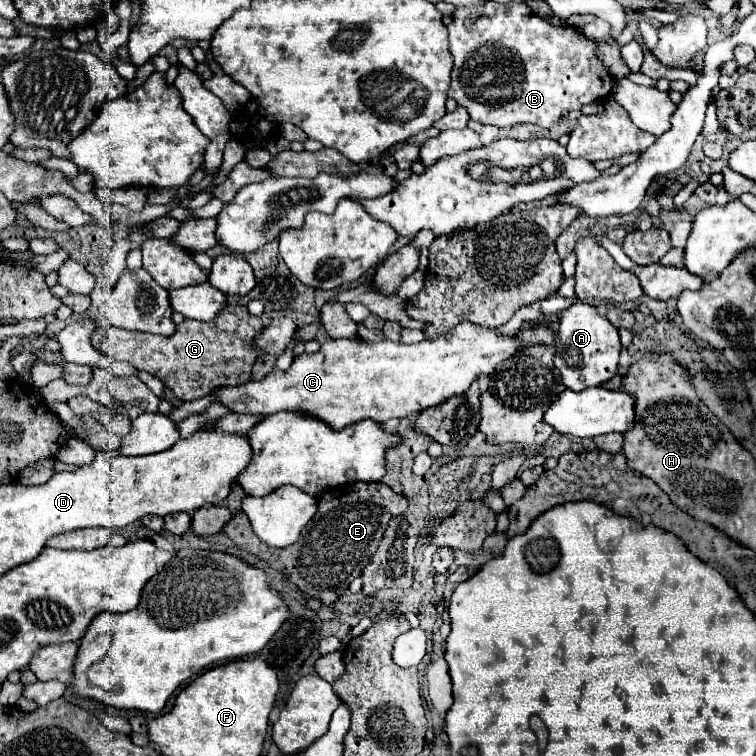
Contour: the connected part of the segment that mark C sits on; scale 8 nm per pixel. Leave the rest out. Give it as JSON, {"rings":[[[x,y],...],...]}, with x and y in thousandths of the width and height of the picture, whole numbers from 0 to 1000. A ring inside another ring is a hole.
{"rings":[[[608,426],[590,442],[553,455],[516,450],[474,452],[460,447],[434,450],[421,466],[394,471],[381,489],[362,487],[344,505],[299,511],[286,516],[286,524],[307,545],[354,550],[373,542],[394,542],[415,548],[442,569],[450,569],[484,553],[511,558],[516,553],[556,548],[569,537],[614,521],[632,497],[653,495],[656,484],[685,463],[709,455],[728,458],[735,450],[738,442],[725,429],[709,429],[680,442],[661,442],[656,434],[640,434],[624,426]]]}

